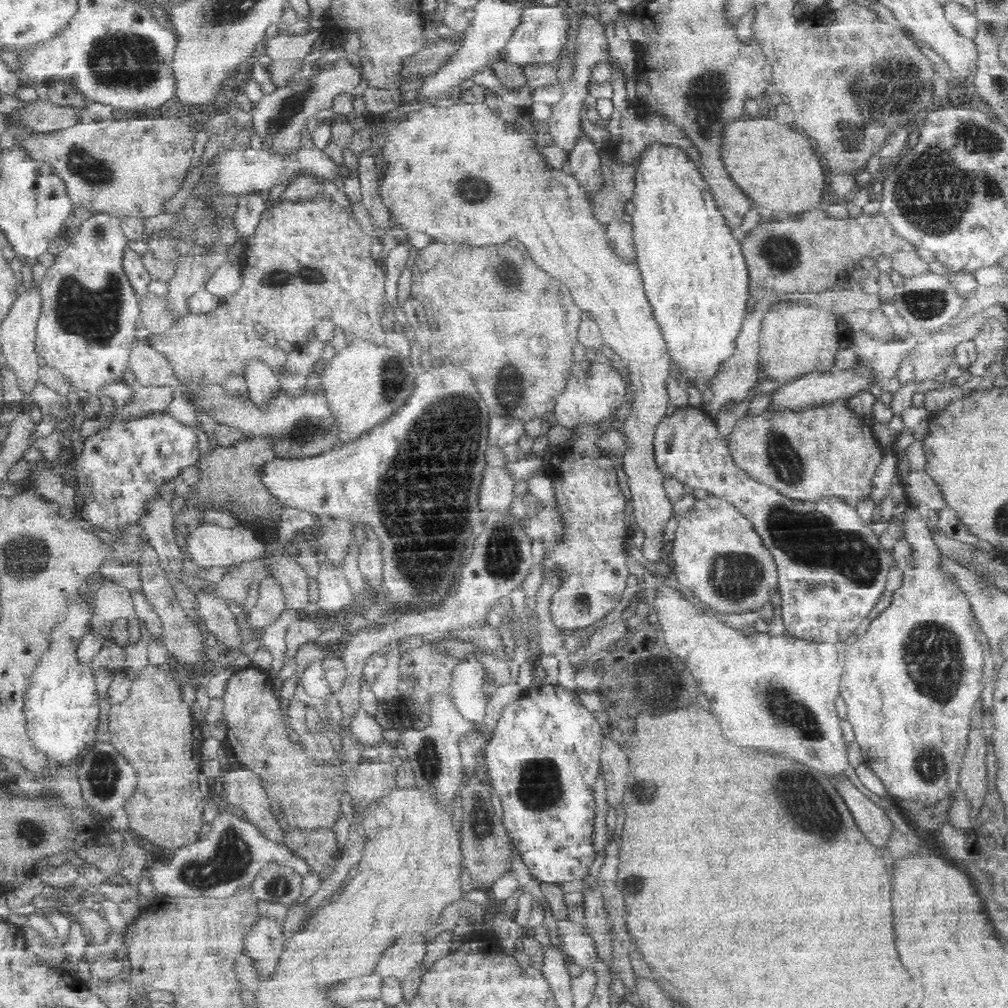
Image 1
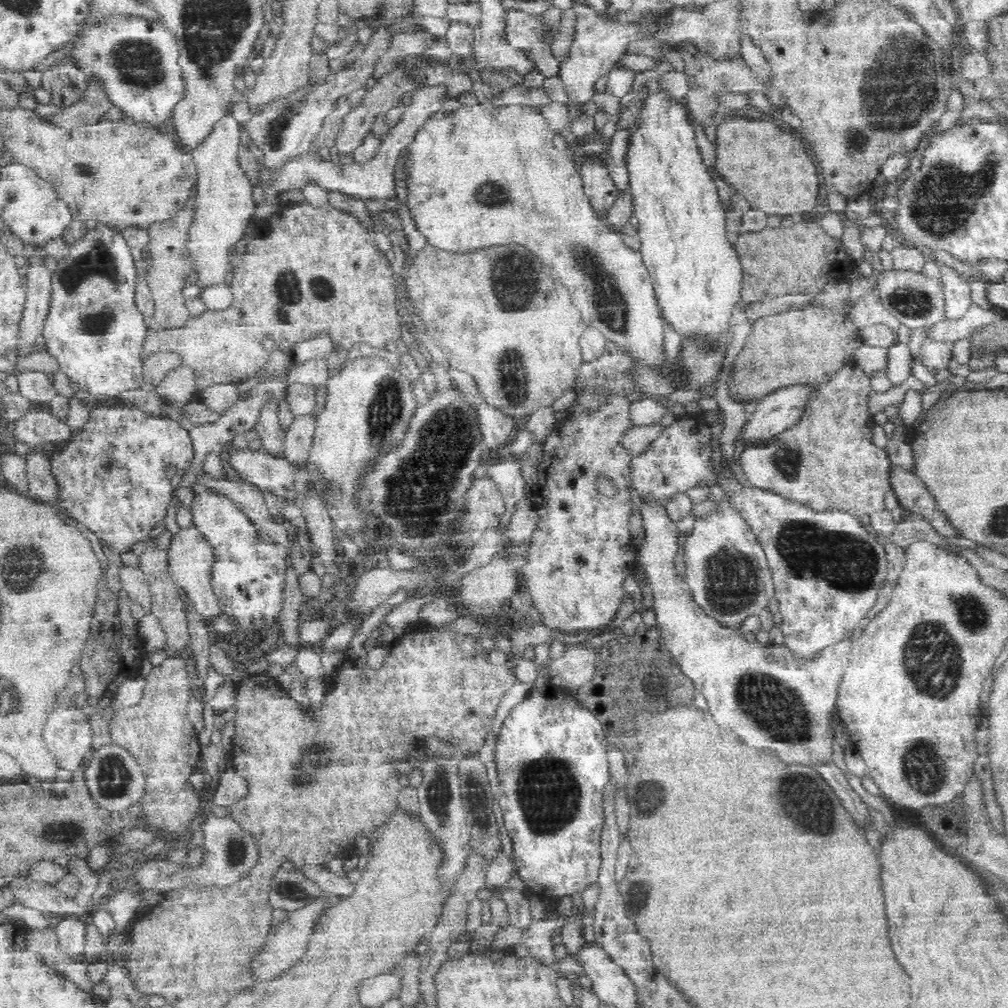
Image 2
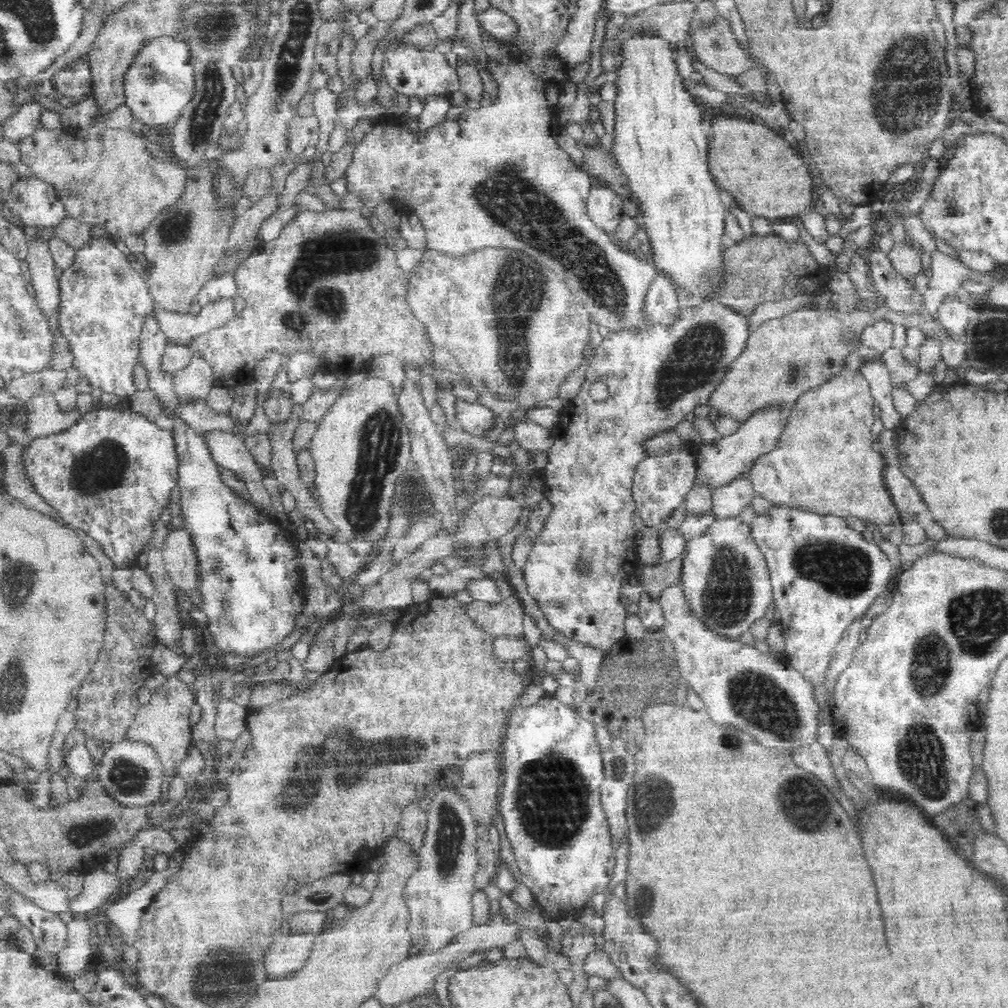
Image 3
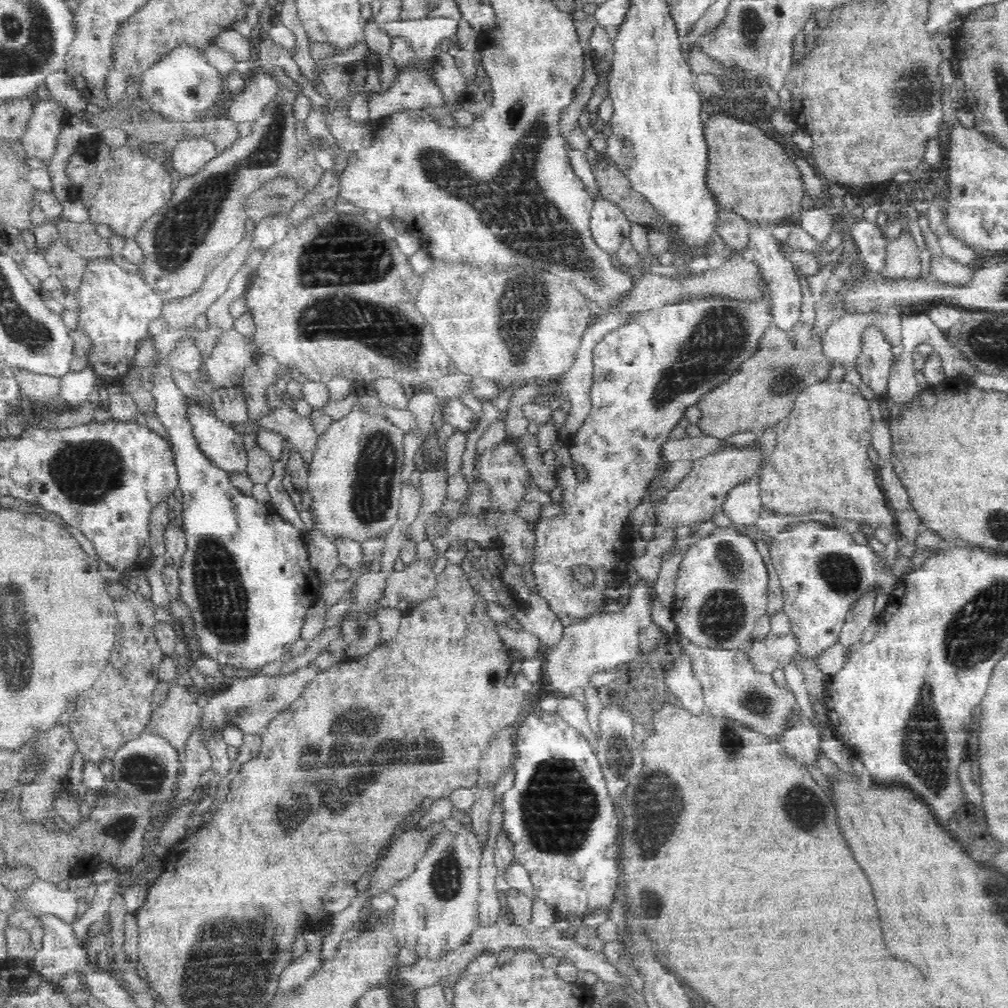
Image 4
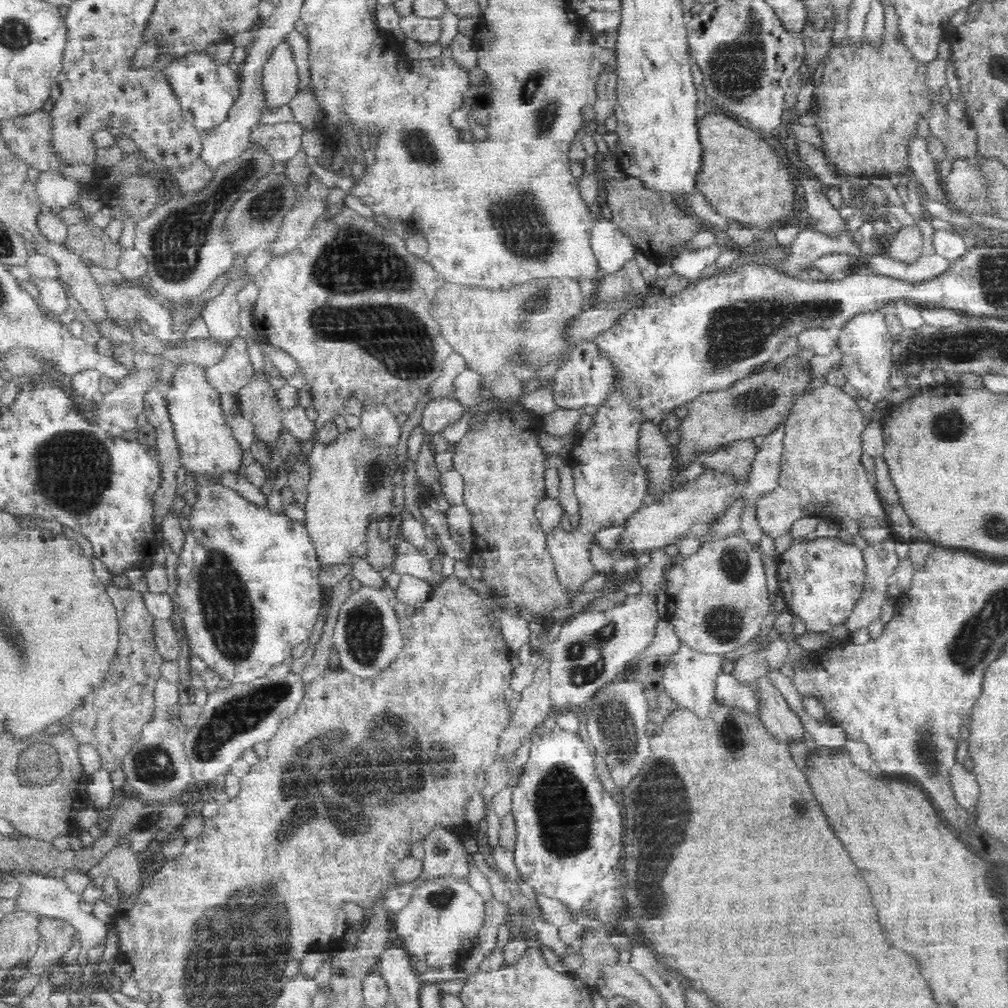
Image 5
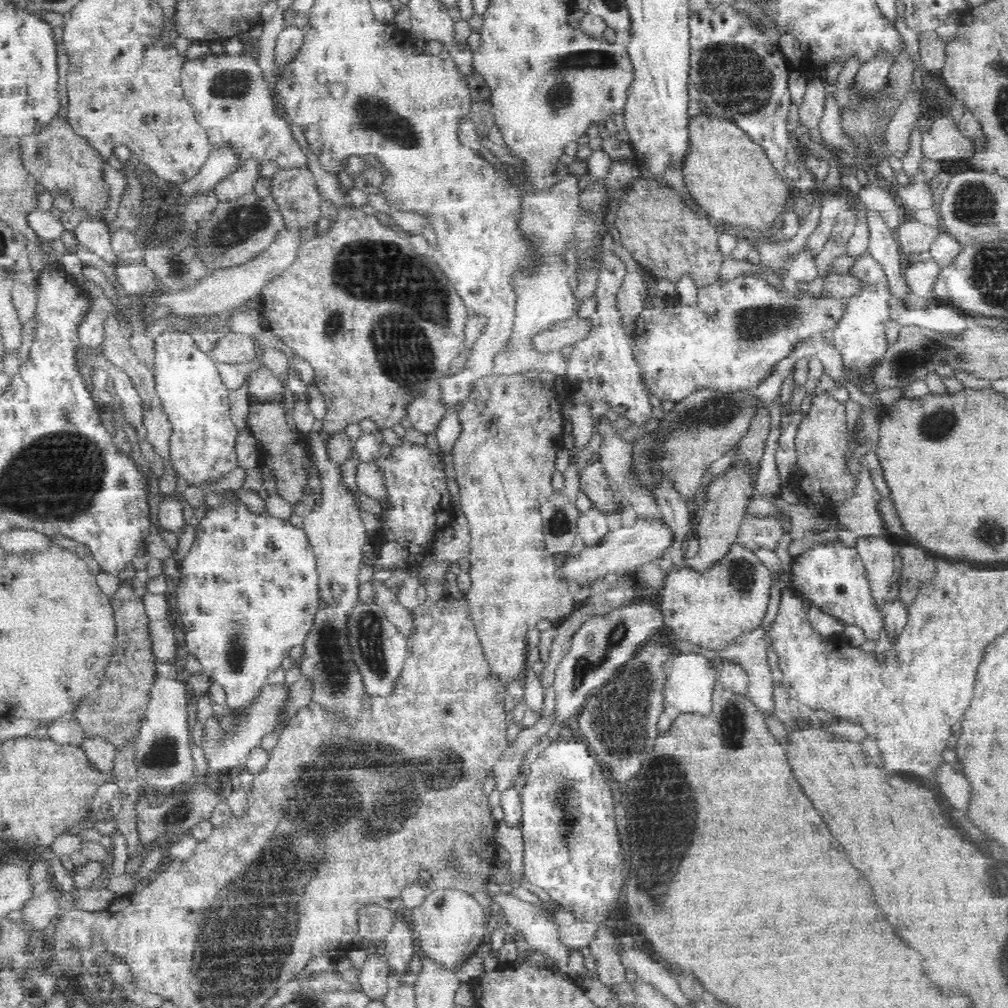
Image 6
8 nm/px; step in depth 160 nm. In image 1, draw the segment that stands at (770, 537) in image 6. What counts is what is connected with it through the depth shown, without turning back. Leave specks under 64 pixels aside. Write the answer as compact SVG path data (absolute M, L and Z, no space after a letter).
M836 400L832 403L823 403L822 405L816 405L814 407L806 408L804 410L773 409L770 412L768 409L762 414L756 414L756 416L748 416L744 414L742 418L738 418L732 434L727 437L727 446L730 455L733 456L734 462L738 468L744 470L753 480L759 481L761 484L766 484L772 489L776 489L780 494L791 497L794 500L803 501L817 501L824 496L835 496L839 499L844 499L846 504L852 505L854 508L862 501L866 500L870 496L872 490L872 480L877 472L878 466L882 461L884 454L883 448L880 446L876 436L873 434L873 430L870 428L867 419L860 416L856 416L851 410L849 410L848 400Z

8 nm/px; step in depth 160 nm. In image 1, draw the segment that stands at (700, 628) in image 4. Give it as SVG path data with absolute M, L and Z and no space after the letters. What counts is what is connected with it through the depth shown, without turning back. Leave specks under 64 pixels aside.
M708 495L704 500L696 499L694 504L678 518L675 538L672 542L672 571L682 586L689 588L701 606L717 615L757 611L776 594L778 588L778 567L772 552L764 546L751 520L733 504L723 498Z

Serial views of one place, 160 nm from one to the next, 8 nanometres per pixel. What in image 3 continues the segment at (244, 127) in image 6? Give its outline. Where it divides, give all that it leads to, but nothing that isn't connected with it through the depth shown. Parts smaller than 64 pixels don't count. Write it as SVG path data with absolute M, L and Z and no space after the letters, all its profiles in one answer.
M158 35L146 39L133 54L130 68L124 74L124 102L133 118L145 126L174 122L189 103L195 89L190 51L178 35Z

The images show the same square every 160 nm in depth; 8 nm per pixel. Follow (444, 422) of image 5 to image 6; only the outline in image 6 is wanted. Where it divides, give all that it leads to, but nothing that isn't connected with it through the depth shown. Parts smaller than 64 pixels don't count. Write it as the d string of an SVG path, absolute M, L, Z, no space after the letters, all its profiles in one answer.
M420 397L409 405L407 417L415 430L428 435L430 432L437 432L440 422L444 420L448 410L450 409L442 398L429 400Z

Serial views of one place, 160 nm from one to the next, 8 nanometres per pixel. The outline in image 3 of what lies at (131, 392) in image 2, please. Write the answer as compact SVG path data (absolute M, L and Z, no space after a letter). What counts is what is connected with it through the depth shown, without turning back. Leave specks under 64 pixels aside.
M178 403L178 408L174 410L174 417L178 422L192 428L200 434L229 431L239 420L230 419L224 414L214 413L206 406L206 403Z

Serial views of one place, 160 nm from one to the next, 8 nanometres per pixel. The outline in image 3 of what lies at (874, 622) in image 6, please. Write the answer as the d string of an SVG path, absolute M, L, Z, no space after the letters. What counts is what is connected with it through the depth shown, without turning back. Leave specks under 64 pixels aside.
M772 503L770 510L756 515L751 533L767 560L773 586L773 603L780 614L779 623L785 640L784 653L788 655L792 668L807 676L816 686L817 699L824 704L828 700L820 680L828 668L830 655L846 628L854 620L863 618L874 600L892 587L894 581L890 561L877 543L868 542L861 532L852 530L844 517L824 515L808 509Z

